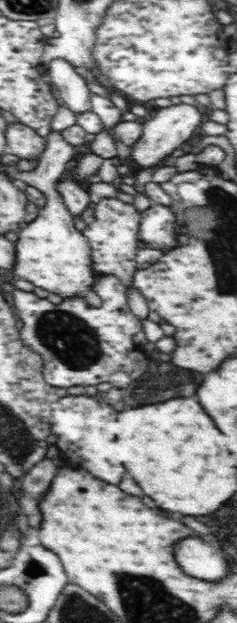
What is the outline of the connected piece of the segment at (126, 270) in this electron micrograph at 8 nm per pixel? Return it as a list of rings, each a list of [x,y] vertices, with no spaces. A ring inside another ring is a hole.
[[[105,198],[92,205],[86,216],[87,227],[81,233],[88,239],[91,248],[91,263],[97,272],[113,274],[122,284],[133,284],[133,276],[137,271],[136,252],[139,249],[140,213],[134,205],[126,204],[116,198]]]

